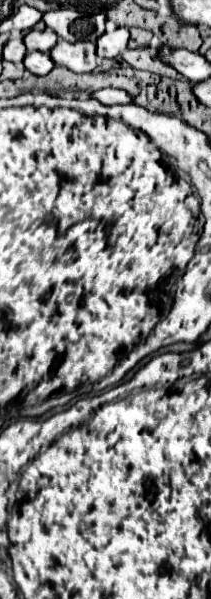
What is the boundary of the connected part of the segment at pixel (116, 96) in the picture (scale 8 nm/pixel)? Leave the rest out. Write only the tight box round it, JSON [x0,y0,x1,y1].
[91,89,131,105]

